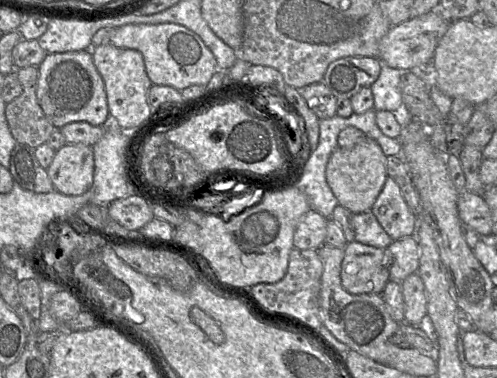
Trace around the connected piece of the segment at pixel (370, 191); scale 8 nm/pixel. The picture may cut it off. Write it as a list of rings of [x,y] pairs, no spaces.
[[[367,136],[352,148],[336,147],[328,159],[325,176],[338,204],[352,214],[370,211],[388,177],[386,160],[379,144]]]

